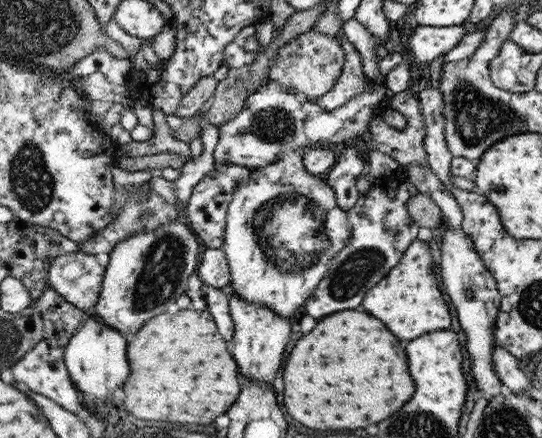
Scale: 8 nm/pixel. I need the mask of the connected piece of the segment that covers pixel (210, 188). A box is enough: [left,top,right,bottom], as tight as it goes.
[183,163,254,248]

